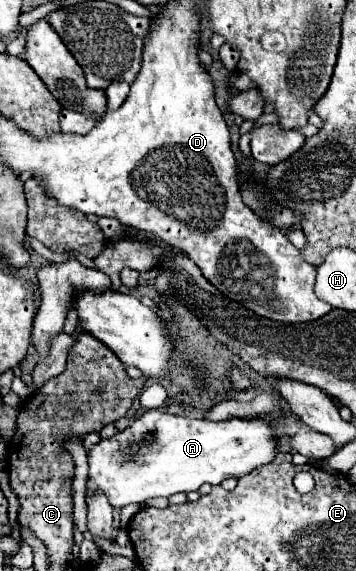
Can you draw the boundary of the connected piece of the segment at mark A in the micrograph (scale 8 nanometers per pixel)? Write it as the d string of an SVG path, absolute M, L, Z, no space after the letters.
M159 410L145 412L139 420L135 420L127 430L117 432L115 436L101 440L93 448L89 448L89 476L87 476L87 494L103 492L109 498L113 508L123 508L127 504L143 504L149 498L169 498L177 492L193 492L199 490L201 484L221 484L225 478L241 478L251 474L255 468L267 464L277 456L279 436L271 428L269 418L231 418L225 422L211 420L195 420L185 416L173 416Z

